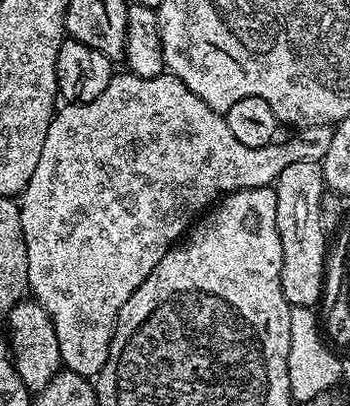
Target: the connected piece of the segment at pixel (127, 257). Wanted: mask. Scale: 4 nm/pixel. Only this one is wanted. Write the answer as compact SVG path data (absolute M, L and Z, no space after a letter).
M123 71L120 77L119 74L112 76L109 87L105 87L105 91L97 95L97 99L80 105L64 104L49 123L49 135L45 135L41 159L37 159L33 179L29 179L29 183L23 188L21 200L18 202L21 211L21 231L25 231L25 247L29 251L29 289L34 300L38 301L51 317L53 327L57 331L57 341L63 359L62 368L88 379L98 377L109 359L109 347L115 334L115 324L121 307L125 307L129 295L133 295L133 291L137 291L137 287L145 283L153 267L161 263L164 255L190 230L193 222L204 210L214 206L228 193L236 193L242 189L274 186L281 171L285 171L289 163L322 162L323 157L329 151L329 146L333 143L334 128L330 125L312 125L308 133L311 133L308 137L291 137L288 141L281 142L280 140L278 143L265 147L245 147L245 143L237 143L233 131L229 131L229 123L224 114L213 111L213 107L209 107L209 103L193 95L193 91L189 91L189 87L181 83L181 79L172 77L166 71L153 79L145 79L133 72Z

